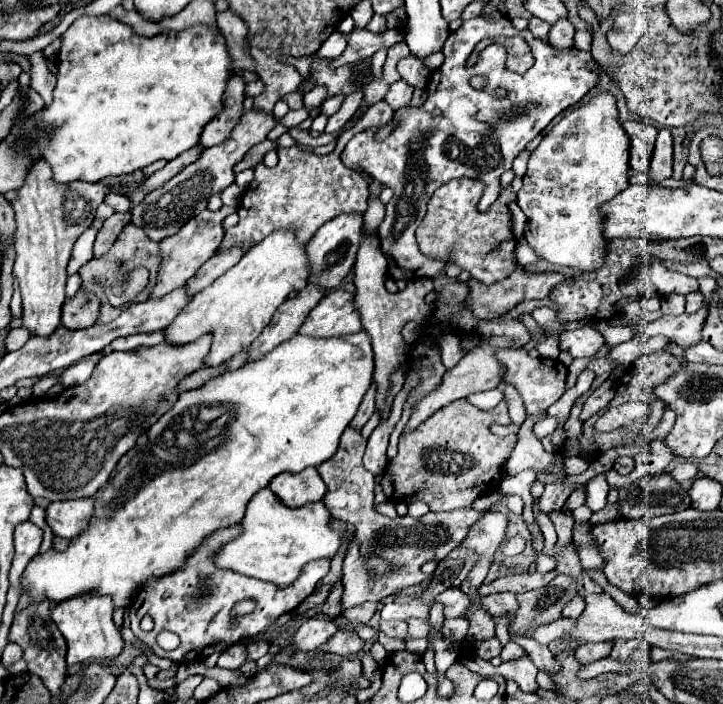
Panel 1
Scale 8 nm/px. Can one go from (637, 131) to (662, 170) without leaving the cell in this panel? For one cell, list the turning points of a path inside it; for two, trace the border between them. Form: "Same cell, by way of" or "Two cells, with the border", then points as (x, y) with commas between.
Two cells, with the border (648, 174), (650, 170), (650, 159), (652, 159), (653, 157), (658, 131)

